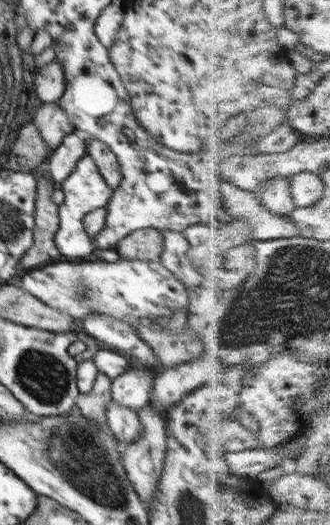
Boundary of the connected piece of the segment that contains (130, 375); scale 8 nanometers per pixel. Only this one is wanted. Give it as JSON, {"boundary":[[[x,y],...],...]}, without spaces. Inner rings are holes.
{"boundary":[[[128,367],[122,375],[110,381],[111,399],[133,410],[144,407],[149,403],[156,373],[152,368]]]}

